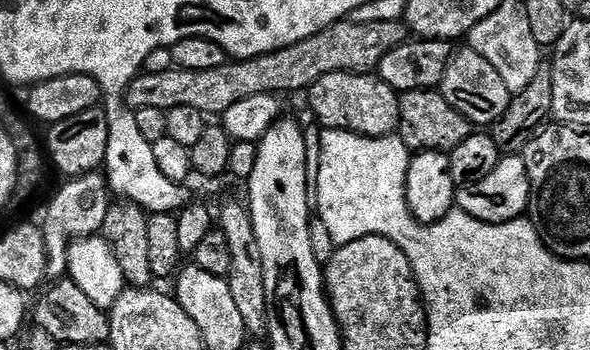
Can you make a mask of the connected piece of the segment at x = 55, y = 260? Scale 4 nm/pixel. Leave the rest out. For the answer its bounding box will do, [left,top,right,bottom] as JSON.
[42,171,114,278]

